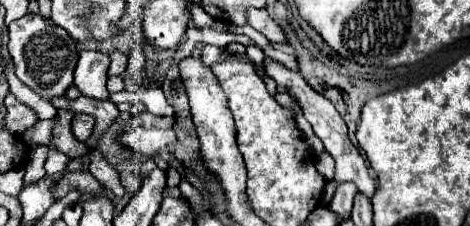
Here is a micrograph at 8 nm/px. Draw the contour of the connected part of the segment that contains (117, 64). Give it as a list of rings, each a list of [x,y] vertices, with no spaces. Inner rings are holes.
[[[113,52],[113,54],[109,54],[109,58],[111,62],[108,76],[121,76],[127,68],[127,56],[121,54],[121,52]]]

